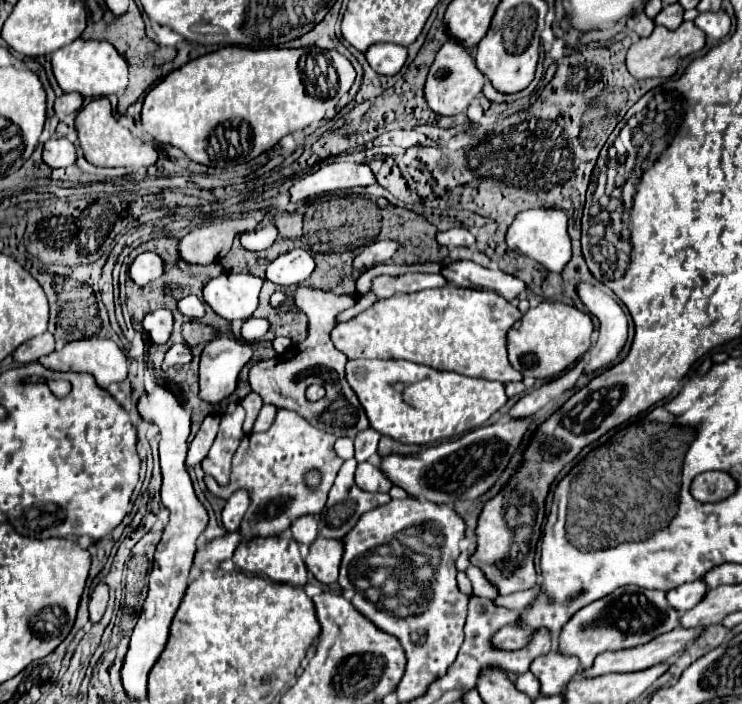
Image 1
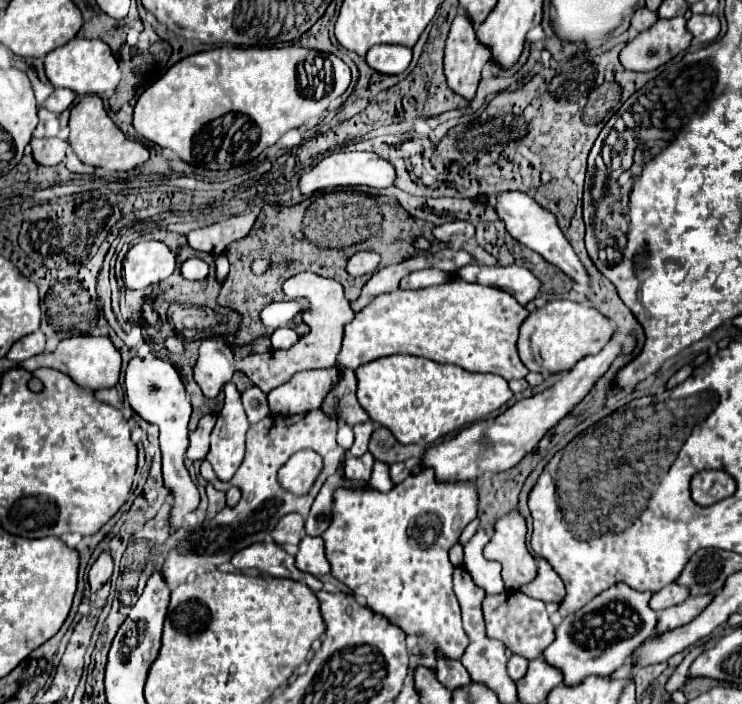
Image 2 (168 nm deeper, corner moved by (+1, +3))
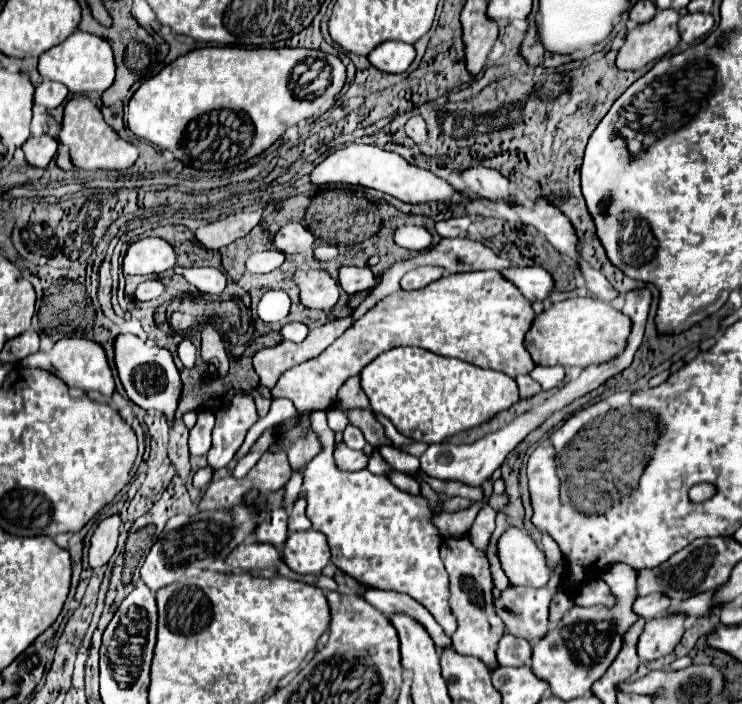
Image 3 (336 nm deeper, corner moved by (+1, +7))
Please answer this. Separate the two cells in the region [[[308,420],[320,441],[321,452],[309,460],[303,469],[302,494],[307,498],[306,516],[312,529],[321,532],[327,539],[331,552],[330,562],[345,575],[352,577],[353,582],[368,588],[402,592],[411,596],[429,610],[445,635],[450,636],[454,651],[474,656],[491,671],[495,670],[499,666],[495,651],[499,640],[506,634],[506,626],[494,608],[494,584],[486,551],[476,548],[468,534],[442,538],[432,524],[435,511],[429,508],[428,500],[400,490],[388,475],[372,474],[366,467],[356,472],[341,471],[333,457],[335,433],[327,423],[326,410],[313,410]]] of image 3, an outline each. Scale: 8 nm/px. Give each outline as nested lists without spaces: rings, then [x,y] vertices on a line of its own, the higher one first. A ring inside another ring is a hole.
[[[313,410],[308,416],[310,428],[315,431],[321,444],[321,452],[303,469],[302,494],[307,498],[306,516],[312,529],[324,534],[327,539],[331,557],[330,562],[368,588],[402,592],[420,602],[429,610],[445,635],[452,636],[457,630],[457,620],[449,606],[449,580],[444,564],[440,558],[442,536],[432,524],[435,511],[429,508],[428,500],[420,495],[411,495],[400,490],[391,482],[388,475],[372,474],[365,467],[356,472],[341,471],[333,457],[335,433],[329,428],[326,410]]]
[[[470,536],[442,538],[439,552],[449,580],[449,606],[457,620],[457,630],[450,636],[454,651],[474,656],[486,664],[491,671],[499,666],[495,651],[506,626],[494,608],[493,578],[490,562],[484,549],[476,548]]]

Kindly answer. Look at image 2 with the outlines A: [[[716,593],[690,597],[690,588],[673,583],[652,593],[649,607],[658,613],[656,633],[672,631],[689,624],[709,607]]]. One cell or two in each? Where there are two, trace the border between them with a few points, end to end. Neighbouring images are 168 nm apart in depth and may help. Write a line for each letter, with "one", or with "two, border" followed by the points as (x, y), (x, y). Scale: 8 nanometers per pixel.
A: two, border (690, 597), (674, 605), (658, 613)

